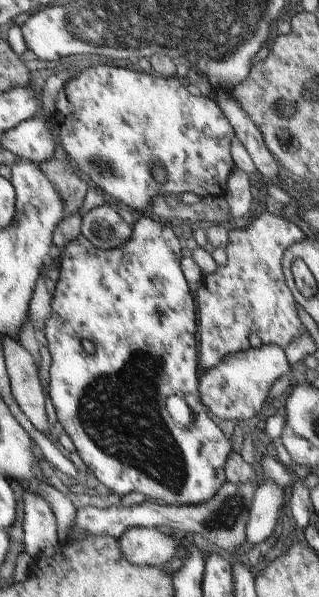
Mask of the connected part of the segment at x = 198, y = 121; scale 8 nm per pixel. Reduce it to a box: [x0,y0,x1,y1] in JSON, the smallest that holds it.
[51,66,233,213]

